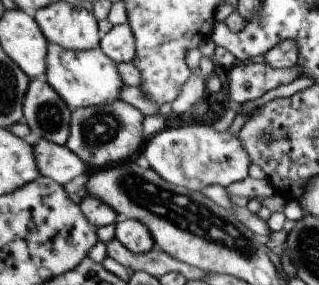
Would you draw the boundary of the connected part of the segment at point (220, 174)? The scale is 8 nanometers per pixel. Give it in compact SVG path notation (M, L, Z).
M170 123L161 133L146 140L142 150L150 167L153 167L165 178L165 181L183 186L191 191L203 191L209 185L221 185L224 188L250 176L252 165L249 151L243 147L238 133L228 129L219 132L213 127L202 124L173 127Z

